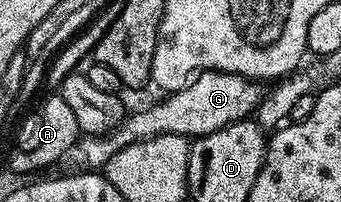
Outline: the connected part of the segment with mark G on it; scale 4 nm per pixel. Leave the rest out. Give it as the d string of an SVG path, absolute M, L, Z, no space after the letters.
M203 70L191 77L186 87L167 93L163 102L154 102L143 110L127 113L126 118L111 134L82 136L68 155L73 169L78 172L98 172L124 148L161 134L179 134L191 140L216 132L241 118L251 117L264 97L259 83L239 74L225 74L219 70Z

